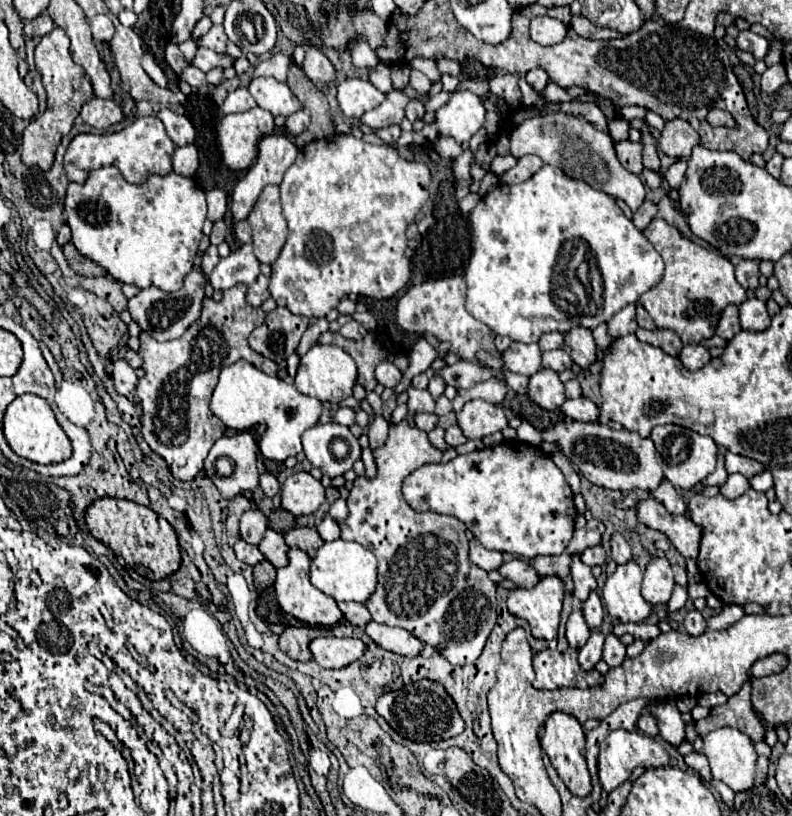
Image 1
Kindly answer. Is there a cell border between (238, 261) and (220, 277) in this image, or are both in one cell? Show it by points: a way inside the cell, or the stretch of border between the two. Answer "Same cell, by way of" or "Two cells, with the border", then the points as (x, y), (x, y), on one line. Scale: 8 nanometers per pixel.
Same cell, by way of (226, 265)

